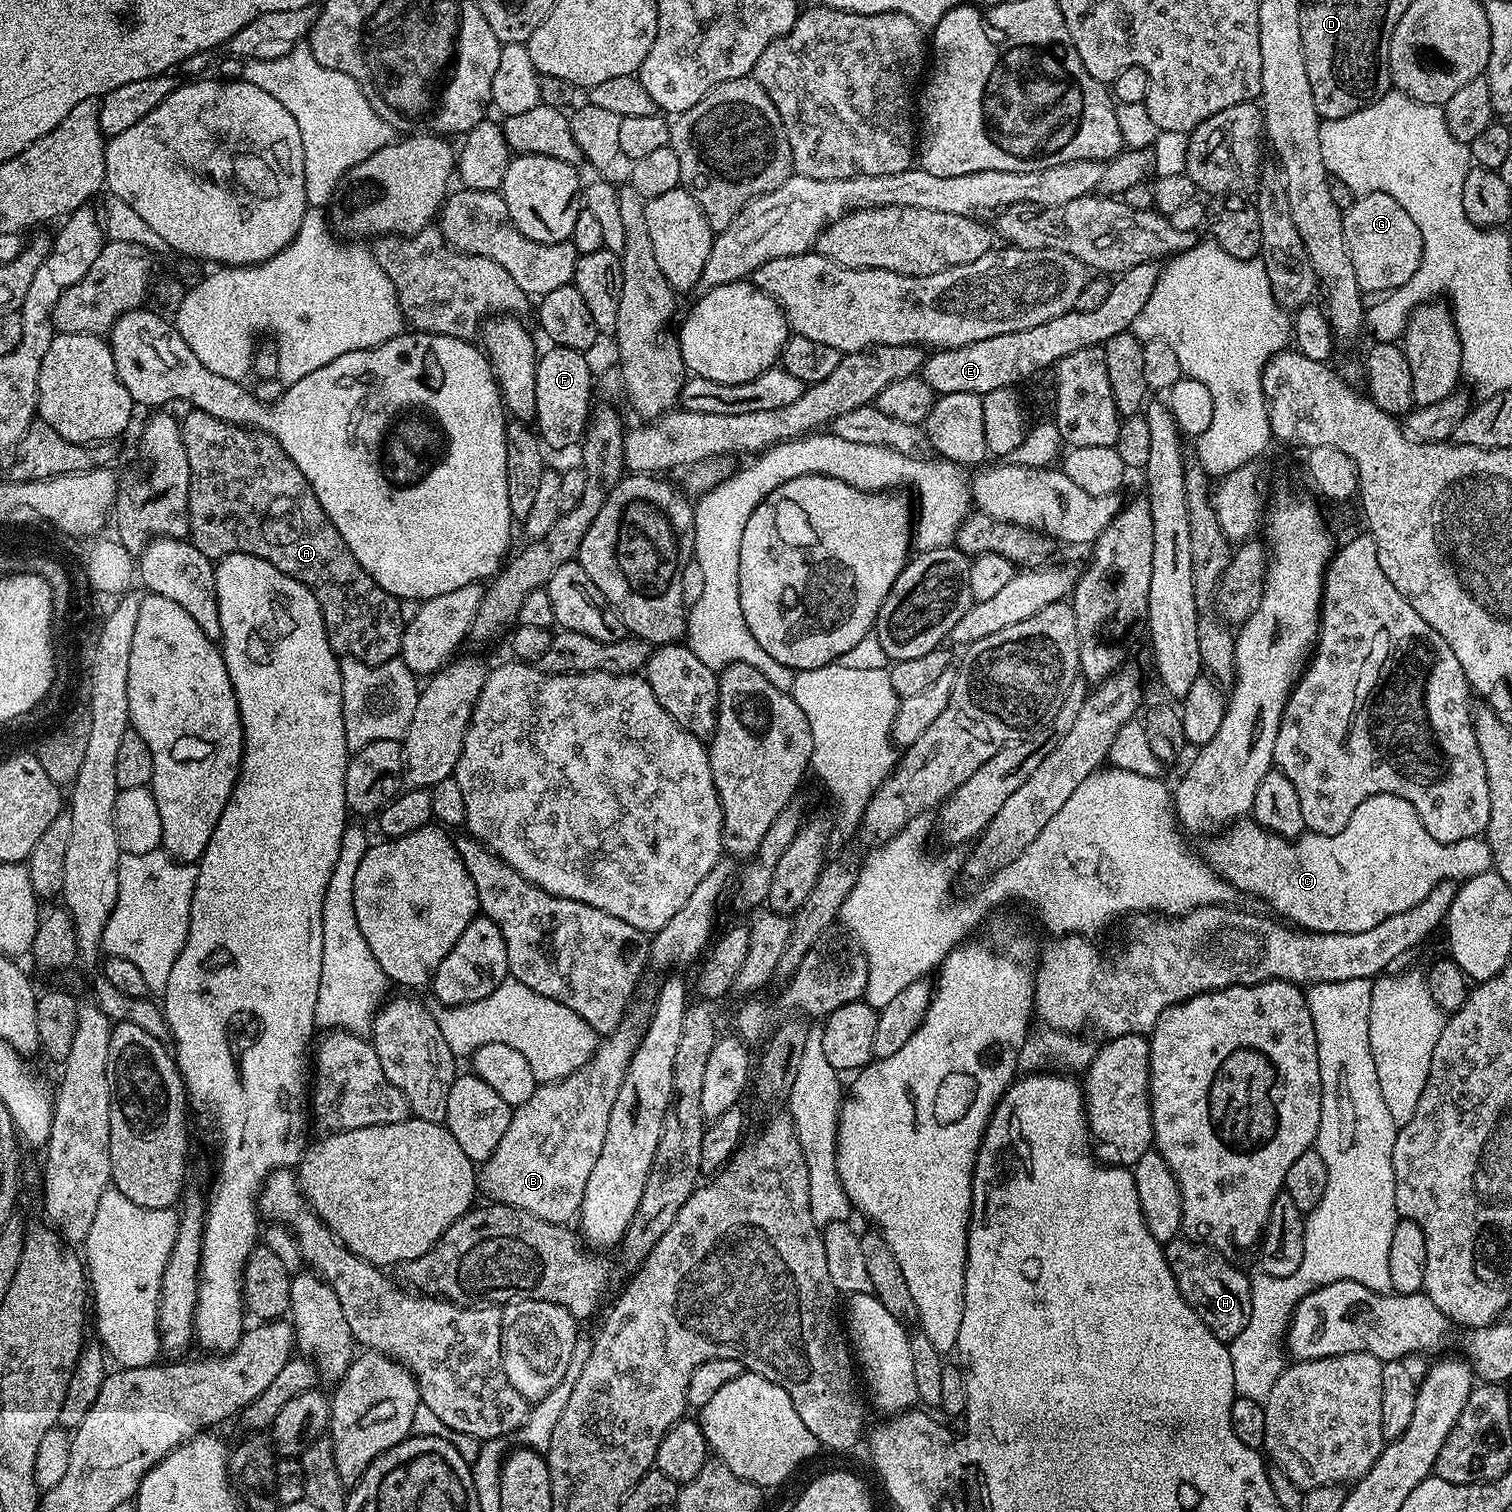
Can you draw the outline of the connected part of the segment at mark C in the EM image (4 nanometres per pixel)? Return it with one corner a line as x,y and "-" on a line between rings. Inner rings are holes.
1374,794
1366,798
1366,802
1350,814
1350,822
1346,822
1338,834
1327,836
1305,831
1295,838
1285,838
1266,831
1251,818
1241,818
1212,839
1216,838
1209,842
1206,855
1207,863
1215,872
1237,893
1244,895
1245,892
1248,896
1265,900
1277,917
1306,932
1358,934
1362,930
1374,930
1378,922
1386,922
1386,918
1394,914
1418,906
1428,897
1430,890
1444,880
1463,882
1493,867
1487,839
1475,836
1453,844
1438,842
1438,838
1432,837
1430,830
1422,826
1418,810
1414,810
1406,798
1394,794

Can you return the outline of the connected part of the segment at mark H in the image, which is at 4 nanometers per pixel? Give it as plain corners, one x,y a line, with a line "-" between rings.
1177,1238
1163,1245
1164,1256
1176,1275
1176,1285
1186,1302
1206,1322
1206,1326
1219,1340
1230,1342
1242,1334
1246,1322
1250,1322
1250,1290
1252,1282
1249,1273
1239,1272
1231,1259
1213,1255
1207,1247
1188,1238

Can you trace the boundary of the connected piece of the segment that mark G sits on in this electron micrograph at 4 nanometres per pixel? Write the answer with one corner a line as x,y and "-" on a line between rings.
1371,192
1357,196
1356,201
1342,213
1345,246
1361,293
1393,292
1402,286
1402,282
1410,282
1410,278
1414,278
1414,270
1418,270
1424,253
1422,234
1418,234
1418,226
1414,226
1410,214
1406,214
1406,210
1402,210
1402,206
1398,206
1390,194

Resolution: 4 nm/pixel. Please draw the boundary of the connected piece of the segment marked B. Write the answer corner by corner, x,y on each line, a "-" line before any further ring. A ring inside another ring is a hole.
619,1024
597,1043
596,1053
586,1066
574,1070
574,1074
566,1078
539,1085
526,1102
515,1105
502,1142
498,1142
491,1158
479,1165
479,1191
483,1195
485,1192
493,1201
520,1208
551,1224
571,1225
580,1215
586,1182
590,1182
590,1170
594,1170
594,1162
598,1162
598,1154
602,1154
606,1126
610,1126
610,1109
614,1107
614,1098
618,1098
618,1090
622,1090
630,1058
634,1058
634,1050
638,1050
641,1035
641,1025

